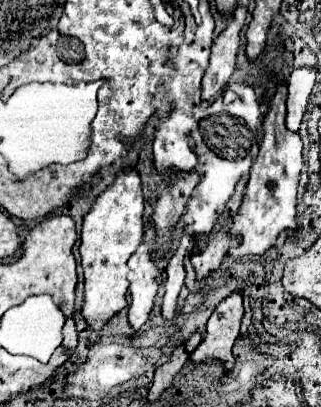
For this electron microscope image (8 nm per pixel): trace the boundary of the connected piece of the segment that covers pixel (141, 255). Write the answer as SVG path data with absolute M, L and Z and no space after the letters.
M145 241L137 247L137 251L127 261L127 265L129 265L127 279L129 279L129 295L131 295L129 323L137 331L149 319L149 311L153 307L157 289L163 283L163 277L149 255L149 247Z

